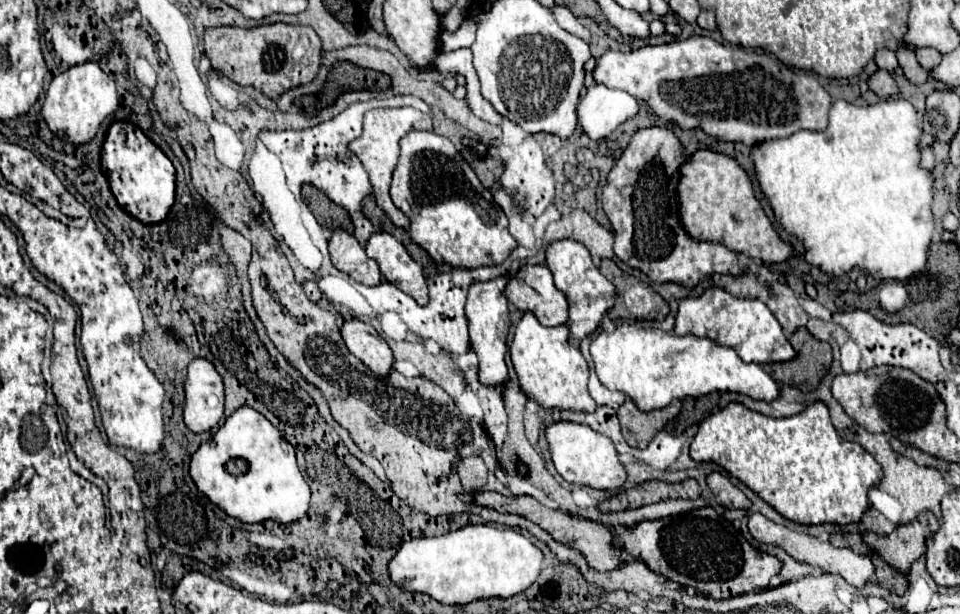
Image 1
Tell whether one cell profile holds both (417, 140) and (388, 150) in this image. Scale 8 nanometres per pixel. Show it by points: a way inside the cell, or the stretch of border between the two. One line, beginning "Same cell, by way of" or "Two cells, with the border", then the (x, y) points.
Two cells, with the border (409, 227), (410, 218), (394, 205), (390, 195), (392, 177), (399, 159), (399, 144), (403, 136), (406, 136), (410, 131), (433, 131)

